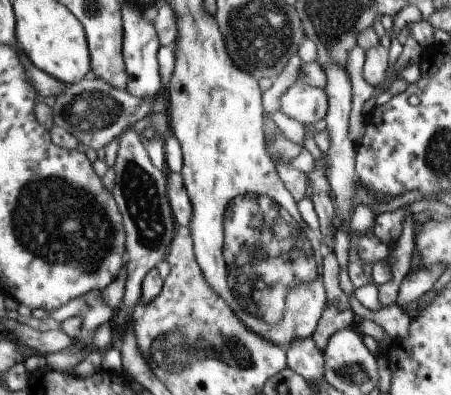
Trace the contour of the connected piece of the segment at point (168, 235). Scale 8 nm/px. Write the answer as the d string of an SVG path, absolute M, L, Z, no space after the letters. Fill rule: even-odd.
M132 129L126 130L120 136L119 151L114 164L117 182L112 193L121 209L127 231L127 290L125 305L118 311L118 315L124 318L124 321L120 322L123 333L127 323L134 321L134 317L138 317L141 311L139 306L143 294L143 281L168 256L177 235L178 221L173 213L173 205L168 199L166 170L154 167L146 151L146 133Z

